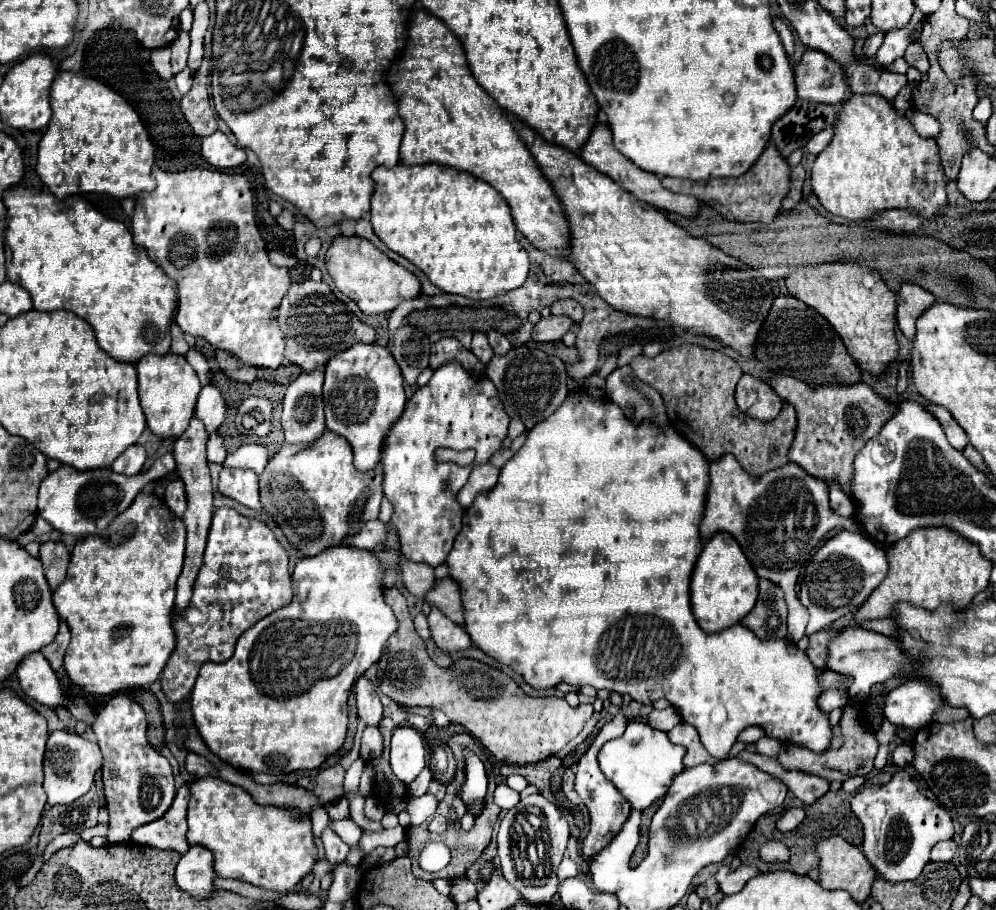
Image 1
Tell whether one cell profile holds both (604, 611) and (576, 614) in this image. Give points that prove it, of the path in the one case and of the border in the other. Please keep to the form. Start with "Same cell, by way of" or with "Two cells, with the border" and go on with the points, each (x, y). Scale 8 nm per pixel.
Same cell, by way of (589, 608)

